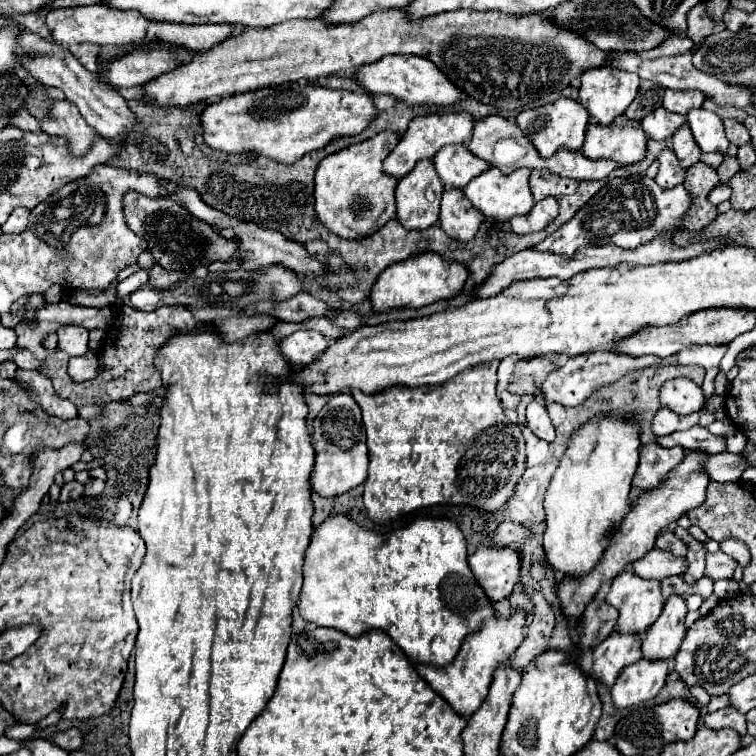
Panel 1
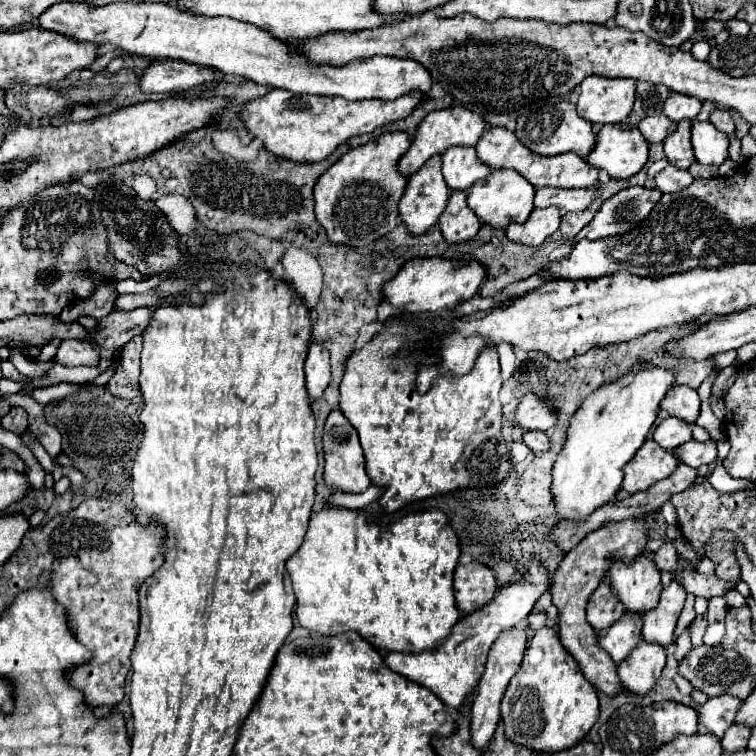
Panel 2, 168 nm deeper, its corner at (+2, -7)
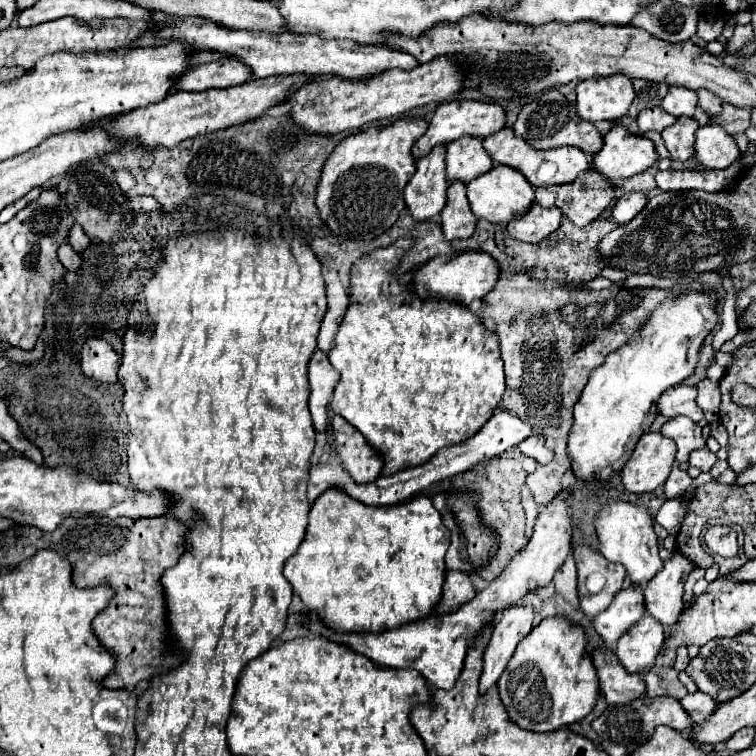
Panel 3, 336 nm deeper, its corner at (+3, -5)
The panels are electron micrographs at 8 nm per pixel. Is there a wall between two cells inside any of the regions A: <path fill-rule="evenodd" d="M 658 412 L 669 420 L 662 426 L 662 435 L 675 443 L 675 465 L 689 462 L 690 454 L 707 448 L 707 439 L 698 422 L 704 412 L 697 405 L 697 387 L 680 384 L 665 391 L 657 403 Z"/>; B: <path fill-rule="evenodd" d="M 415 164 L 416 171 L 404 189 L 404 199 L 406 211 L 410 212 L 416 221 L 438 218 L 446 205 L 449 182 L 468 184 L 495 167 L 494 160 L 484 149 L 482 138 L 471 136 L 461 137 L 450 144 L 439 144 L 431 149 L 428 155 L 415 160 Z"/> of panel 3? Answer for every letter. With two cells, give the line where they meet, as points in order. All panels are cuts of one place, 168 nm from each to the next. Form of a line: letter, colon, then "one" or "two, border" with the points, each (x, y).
A: two, border (669, 419), (681, 414), (697, 423)
B: two, border (446, 144), (444, 161), (445, 173), (449, 181)

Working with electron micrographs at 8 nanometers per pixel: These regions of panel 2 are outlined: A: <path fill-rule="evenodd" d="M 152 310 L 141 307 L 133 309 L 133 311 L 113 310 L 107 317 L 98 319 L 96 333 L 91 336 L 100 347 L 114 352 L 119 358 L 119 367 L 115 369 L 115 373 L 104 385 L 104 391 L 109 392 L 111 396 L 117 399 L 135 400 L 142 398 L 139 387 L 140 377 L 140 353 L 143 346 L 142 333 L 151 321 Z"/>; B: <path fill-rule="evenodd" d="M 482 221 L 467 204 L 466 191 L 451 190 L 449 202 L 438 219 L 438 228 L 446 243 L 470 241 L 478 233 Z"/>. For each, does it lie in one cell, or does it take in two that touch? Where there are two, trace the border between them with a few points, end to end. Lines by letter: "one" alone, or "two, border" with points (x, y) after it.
A: two, border (141, 334), (133, 336), (115, 353)
B: one

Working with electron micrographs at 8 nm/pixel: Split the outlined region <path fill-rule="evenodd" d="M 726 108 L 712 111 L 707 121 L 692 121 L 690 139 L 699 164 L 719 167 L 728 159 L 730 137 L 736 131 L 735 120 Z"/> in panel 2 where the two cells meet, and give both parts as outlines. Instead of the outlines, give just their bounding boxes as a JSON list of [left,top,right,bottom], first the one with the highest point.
[[709,108,736,138],[690,120,730,167]]

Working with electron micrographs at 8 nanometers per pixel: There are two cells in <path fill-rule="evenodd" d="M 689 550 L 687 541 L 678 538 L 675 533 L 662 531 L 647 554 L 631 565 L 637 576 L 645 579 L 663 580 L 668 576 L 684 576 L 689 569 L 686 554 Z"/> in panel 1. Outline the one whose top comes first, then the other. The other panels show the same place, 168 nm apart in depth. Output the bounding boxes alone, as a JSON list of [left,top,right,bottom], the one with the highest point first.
[[655,531,689,556],[630,547,689,581]]

